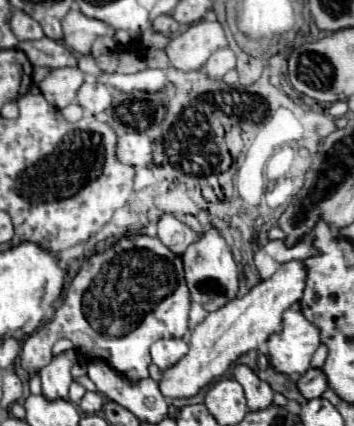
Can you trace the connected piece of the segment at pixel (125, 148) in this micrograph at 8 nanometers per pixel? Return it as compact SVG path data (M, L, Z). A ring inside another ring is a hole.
M122 133L118 135L118 159L128 165L148 165L152 159L154 141L142 133Z

